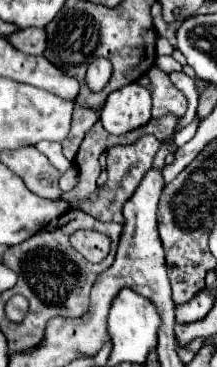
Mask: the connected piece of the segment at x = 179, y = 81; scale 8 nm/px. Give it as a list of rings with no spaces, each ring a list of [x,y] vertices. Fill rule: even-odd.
[[[171,72],[169,74],[171,82],[185,94],[187,98],[188,108],[186,114],[180,118],[177,126],[177,132],[184,128],[187,124],[191,123],[197,115],[197,102],[199,102],[199,94],[197,94],[197,88],[195,88],[195,80],[189,78],[187,74],[183,72]]]

